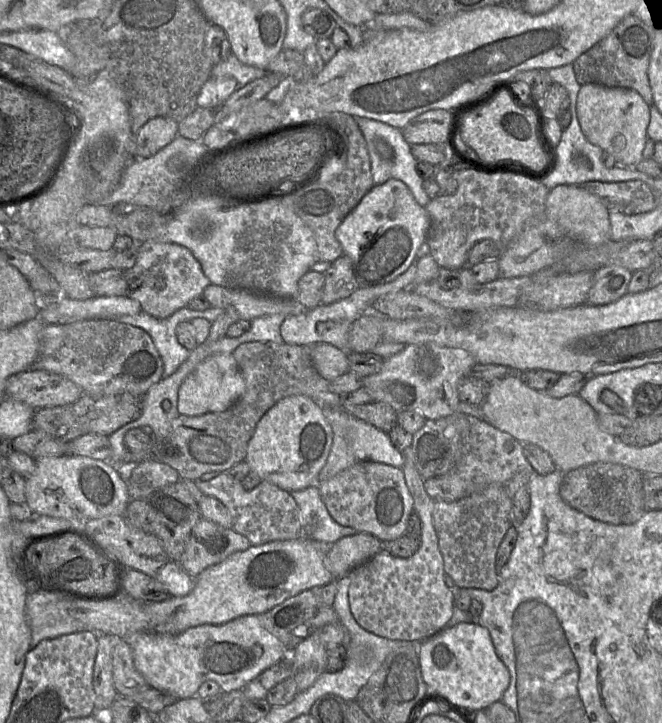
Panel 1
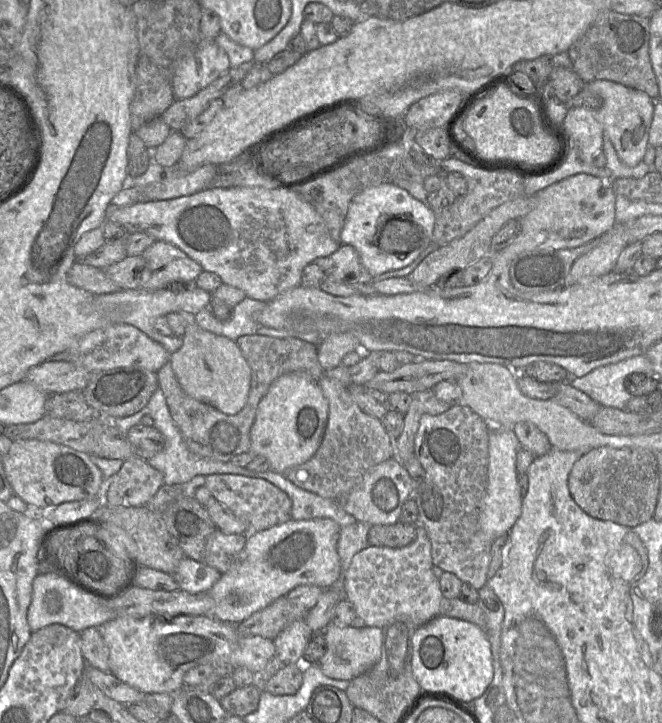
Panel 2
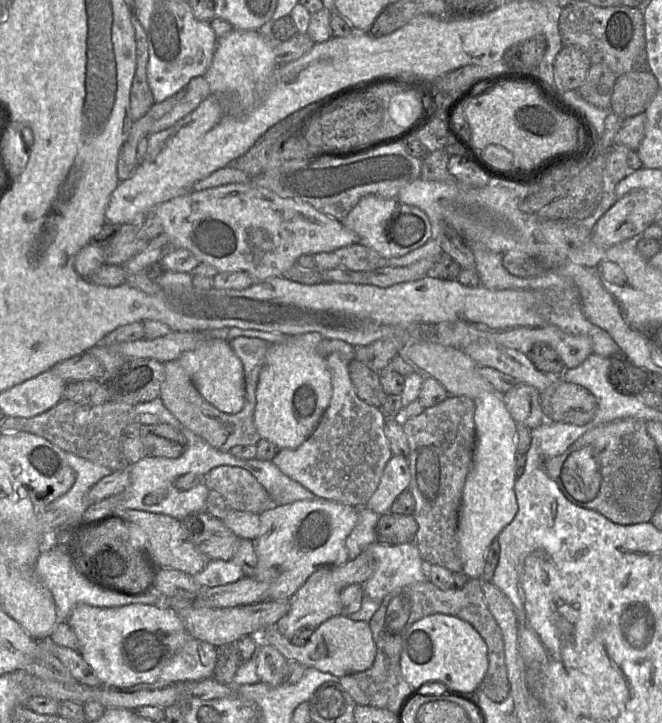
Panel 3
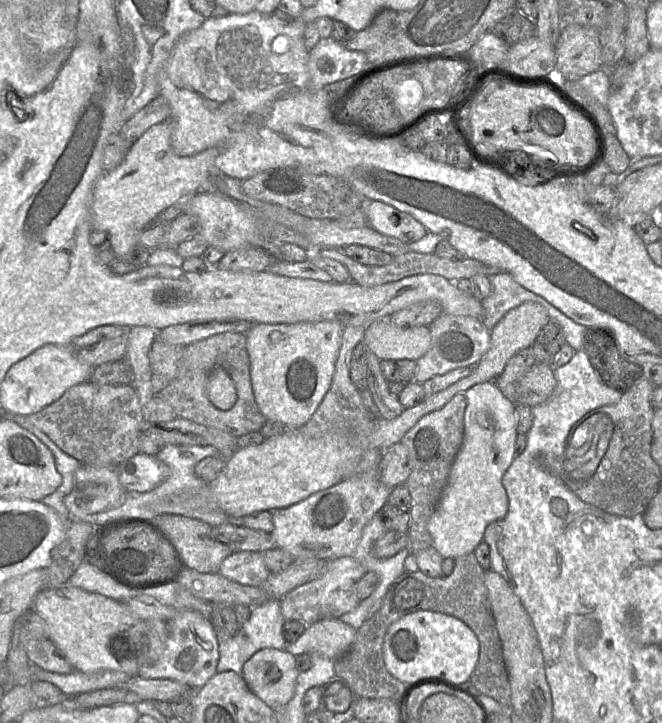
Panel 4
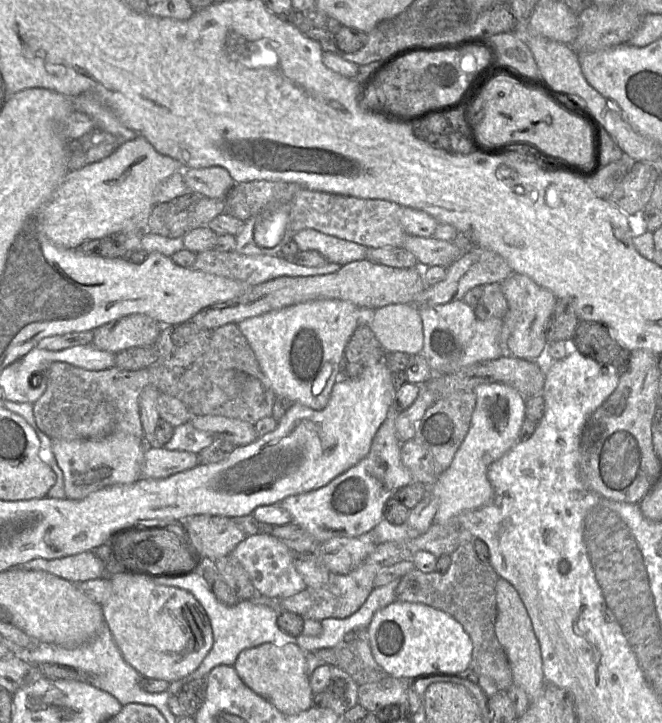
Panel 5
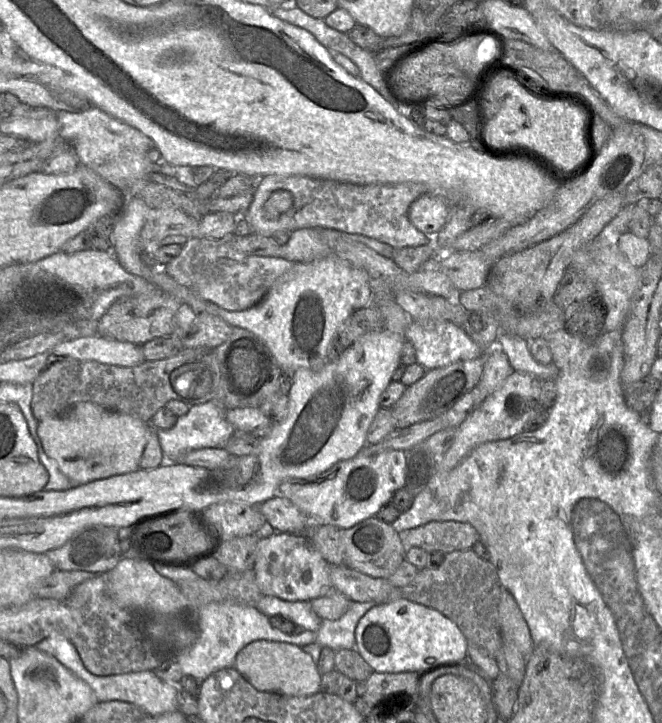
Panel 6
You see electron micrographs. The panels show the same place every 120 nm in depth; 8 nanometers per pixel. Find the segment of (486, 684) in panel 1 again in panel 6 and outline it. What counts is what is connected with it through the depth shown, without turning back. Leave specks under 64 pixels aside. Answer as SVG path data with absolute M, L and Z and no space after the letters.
M403 598L371 608L356 627L355 650L375 672L429 671L463 662L468 641L456 623L439 611Z

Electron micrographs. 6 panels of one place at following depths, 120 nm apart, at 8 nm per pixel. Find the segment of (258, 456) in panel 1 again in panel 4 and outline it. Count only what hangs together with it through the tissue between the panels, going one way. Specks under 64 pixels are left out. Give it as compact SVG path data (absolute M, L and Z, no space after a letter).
M326 320L320 322L300 322L295 324L257 323L251 326L251 328L245 334L247 340L247 350L250 358L251 384L256 404L266 420L278 422L287 429L300 428L309 421L313 413L323 401L327 391L331 386L335 370L335 363L338 357L344 328L345 326L341 322L336 320Z

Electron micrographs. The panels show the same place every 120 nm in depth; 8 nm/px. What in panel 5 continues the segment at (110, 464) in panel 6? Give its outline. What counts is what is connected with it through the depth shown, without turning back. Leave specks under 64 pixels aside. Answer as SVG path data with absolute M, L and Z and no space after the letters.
M116 432L103 438L52 440L52 451L64 474L65 495L80 500L104 487L131 484L141 478L145 442L131 434Z

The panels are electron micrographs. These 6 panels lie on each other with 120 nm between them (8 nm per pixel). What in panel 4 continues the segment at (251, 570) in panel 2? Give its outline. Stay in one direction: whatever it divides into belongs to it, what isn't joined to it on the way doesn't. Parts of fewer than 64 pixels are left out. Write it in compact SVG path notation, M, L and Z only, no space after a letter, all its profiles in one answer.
M372 470L316 492L287 508L271 510L274 524L271 535L277 548L290 553L295 561L351 557L363 528L386 505L391 491L380 481L380 470Z

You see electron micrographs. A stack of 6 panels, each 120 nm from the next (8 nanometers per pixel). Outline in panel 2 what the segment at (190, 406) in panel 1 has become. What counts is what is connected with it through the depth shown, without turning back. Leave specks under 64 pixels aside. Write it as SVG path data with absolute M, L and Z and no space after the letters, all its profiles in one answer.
M178 311L178 313L182 317L184 316L190 324L188 339L183 339L182 347L171 354L169 360L180 386L190 397L204 402L226 415L239 413L248 399L251 384L251 370L237 343L226 337L202 330L197 325L194 314L185 311Z

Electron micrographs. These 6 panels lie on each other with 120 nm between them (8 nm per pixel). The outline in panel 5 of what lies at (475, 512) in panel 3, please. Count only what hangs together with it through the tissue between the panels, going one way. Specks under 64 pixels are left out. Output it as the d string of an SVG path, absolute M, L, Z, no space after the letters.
M498 382L480 384L473 392L476 405L469 430L449 467L430 487L430 493L438 501L434 524L460 528L455 522L460 513L488 504L494 496L487 476L489 466L520 441L520 431L526 418L525 397L515 388Z

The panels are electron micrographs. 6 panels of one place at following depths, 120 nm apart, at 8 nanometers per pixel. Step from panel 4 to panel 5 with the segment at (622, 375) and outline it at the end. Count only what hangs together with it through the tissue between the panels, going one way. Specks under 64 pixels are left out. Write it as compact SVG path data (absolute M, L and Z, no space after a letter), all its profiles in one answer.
M580 320L571 337L575 348L586 357L611 365L619 375L629 365L629 353L613 337L613 330L600 322Z

